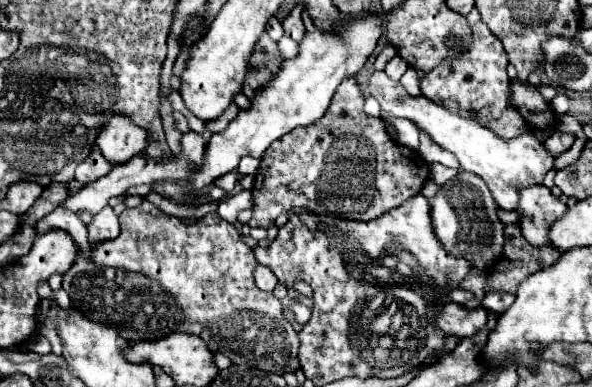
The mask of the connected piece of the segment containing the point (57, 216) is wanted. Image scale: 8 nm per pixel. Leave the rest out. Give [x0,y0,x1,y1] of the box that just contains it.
[35,209,91,257]

